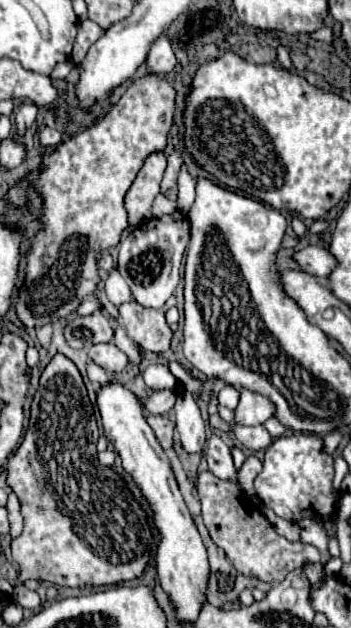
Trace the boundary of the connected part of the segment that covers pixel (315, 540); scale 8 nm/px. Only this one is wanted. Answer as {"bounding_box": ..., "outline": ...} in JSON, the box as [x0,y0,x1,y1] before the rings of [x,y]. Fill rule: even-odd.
{"bounding_box":[299,518,331,562],"outline":[[[303,518],[299,522],[299,526],[301,526],[301,540],[305,544],[311,544],[311,546],[319,548],[321,554],[323,554],[323,558],[325,558],[325,562],[327,562],[331,556],[329,556],[329,550],[327,550],[327,534],[323,530],[323,524],[317,522],[317,520]]]}

